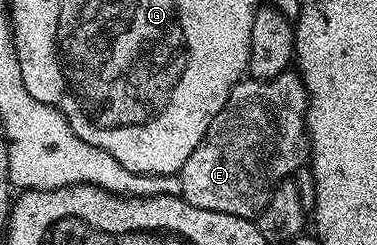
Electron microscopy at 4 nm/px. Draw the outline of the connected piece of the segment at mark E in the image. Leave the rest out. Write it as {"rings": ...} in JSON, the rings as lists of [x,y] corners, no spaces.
{"rings":[[[288,71],[269,80],[241,80],[233,87],[223,110],[212,118],[203,141],[178,172],[180,196],[195,208],[231,213],[244,219],[257,218],[274,188],[282,180],[294,176],[310,156],[308,131],[305,129],[307,107],[308,91],[296,72]]]}

